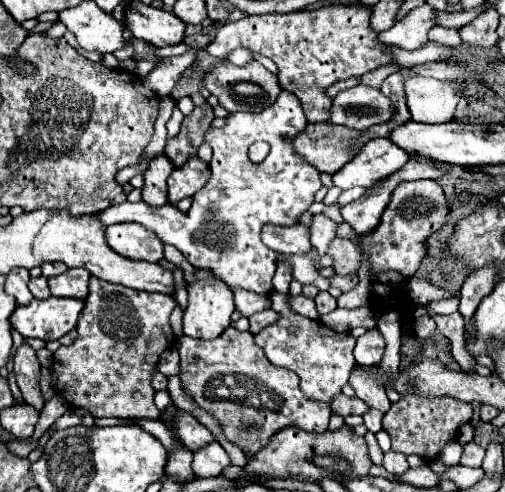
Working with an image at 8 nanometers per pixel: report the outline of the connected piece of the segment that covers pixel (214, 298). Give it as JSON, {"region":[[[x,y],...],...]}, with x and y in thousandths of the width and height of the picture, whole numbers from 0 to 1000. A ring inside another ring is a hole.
{"region":[[[390,551],[390,575],[370,579],[370,591],[374,620],[362,636],[362,677],[386,689],[434,685],[465,632],[457,587],[410,551]]]}

